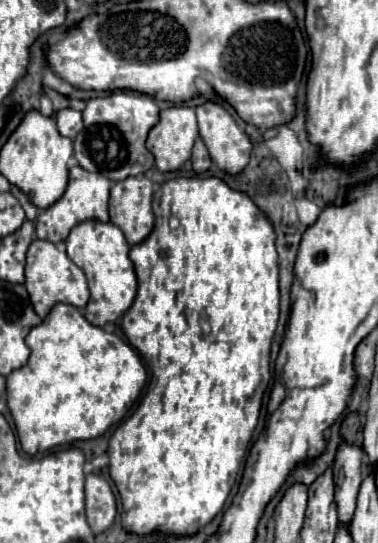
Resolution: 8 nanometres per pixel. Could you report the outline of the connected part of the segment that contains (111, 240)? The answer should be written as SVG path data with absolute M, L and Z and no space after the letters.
M84 221L72 229L66 239L66 253L68 257L82 267L88 277L90 301L84 307L84 317L88 323L96 327L104 327L106 323L116 323L122 313L128 311L136 297L136 273L132 261L128 257L128 243L124 233L112 223L100 221Z

